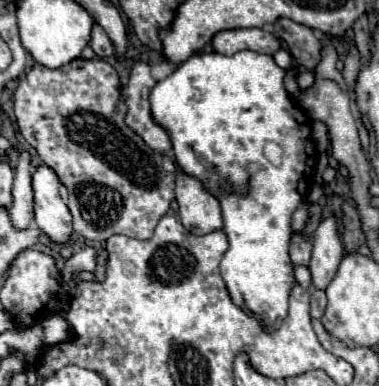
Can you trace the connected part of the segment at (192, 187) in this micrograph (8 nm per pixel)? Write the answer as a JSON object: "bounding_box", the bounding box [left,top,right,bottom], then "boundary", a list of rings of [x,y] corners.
{"bounding_box":[175,173,223,235],"boundary":[[[179,173],[175,195],[179,203],[179,221],[189,233],[205,235],[223,227],[219,201],[203,189],[201,181]]]}

